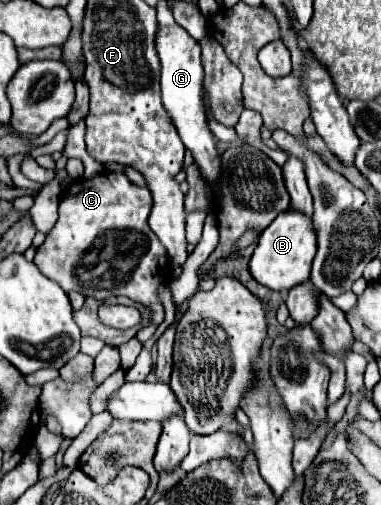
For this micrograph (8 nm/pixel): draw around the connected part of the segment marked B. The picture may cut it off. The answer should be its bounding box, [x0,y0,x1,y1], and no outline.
[249,210,315,292]

